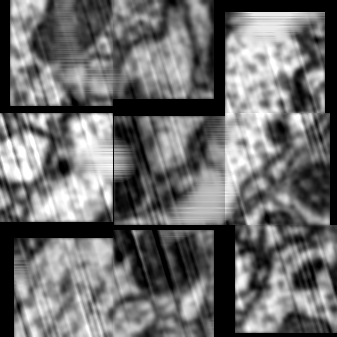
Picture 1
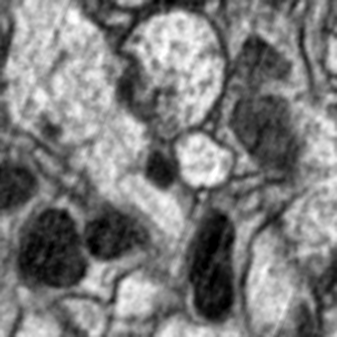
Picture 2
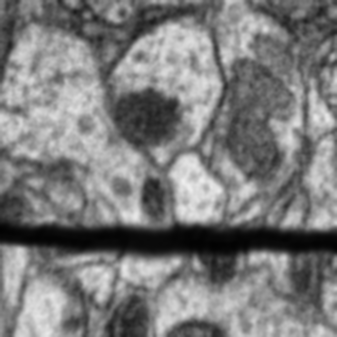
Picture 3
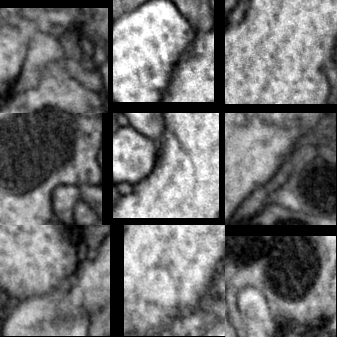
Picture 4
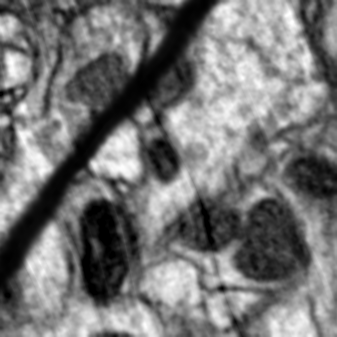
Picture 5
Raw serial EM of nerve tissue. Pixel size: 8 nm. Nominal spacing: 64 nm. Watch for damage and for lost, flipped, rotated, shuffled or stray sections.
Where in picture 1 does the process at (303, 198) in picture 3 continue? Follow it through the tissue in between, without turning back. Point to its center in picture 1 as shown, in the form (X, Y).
(75, 76)

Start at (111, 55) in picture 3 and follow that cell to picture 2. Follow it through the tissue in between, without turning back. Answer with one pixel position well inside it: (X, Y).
(120, 21)

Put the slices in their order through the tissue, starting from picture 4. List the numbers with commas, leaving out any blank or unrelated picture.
4, 1, 2, 5, 3

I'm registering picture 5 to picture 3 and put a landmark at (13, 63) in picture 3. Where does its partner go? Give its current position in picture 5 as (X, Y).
(300, 32)

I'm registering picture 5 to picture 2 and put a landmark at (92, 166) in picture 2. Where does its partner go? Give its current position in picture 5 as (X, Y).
(230, 158)

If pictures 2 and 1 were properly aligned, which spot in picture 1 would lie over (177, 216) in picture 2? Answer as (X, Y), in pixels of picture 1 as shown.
(46, 213)

